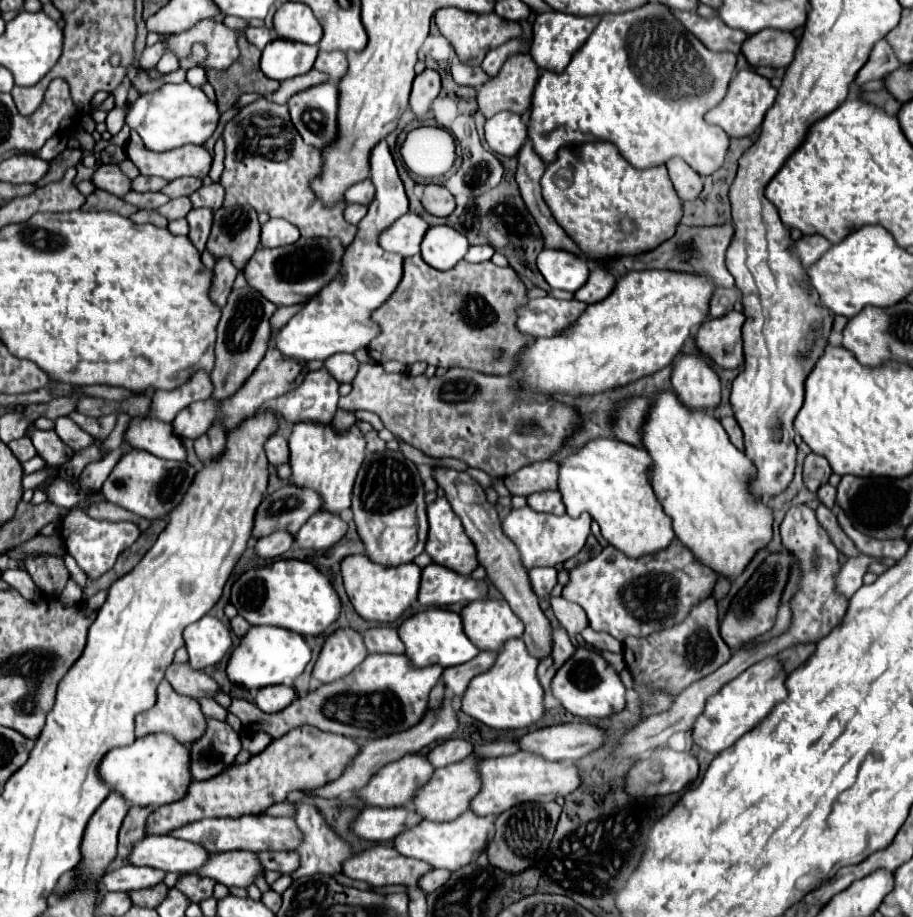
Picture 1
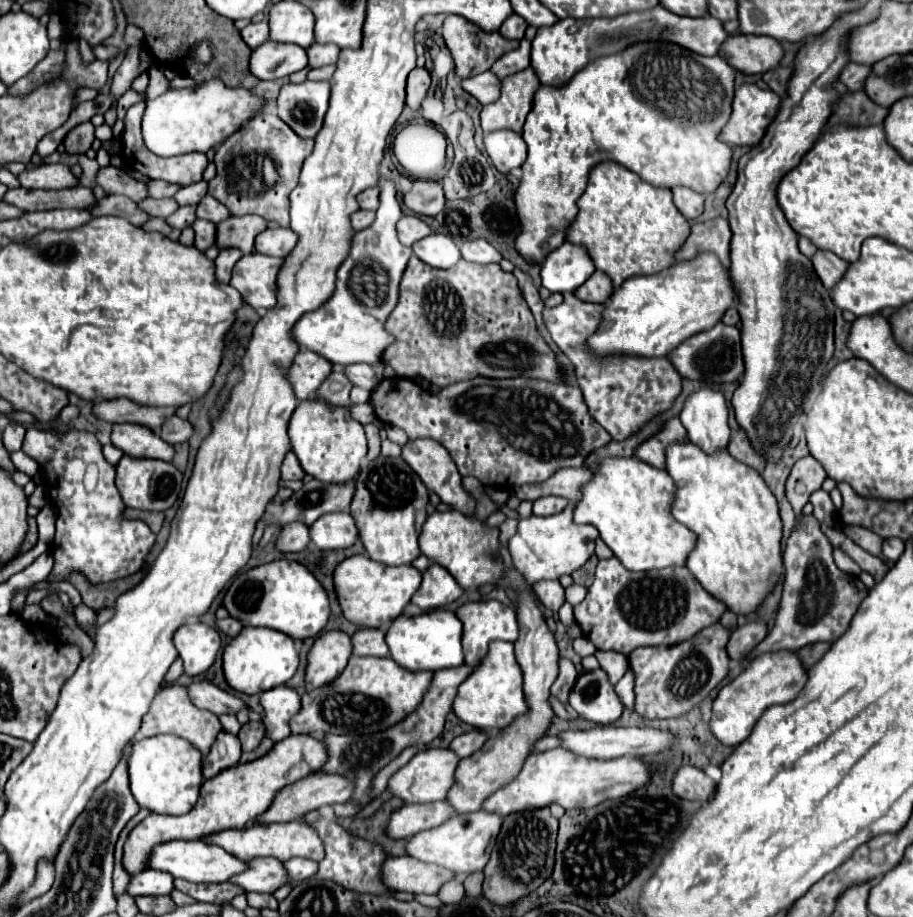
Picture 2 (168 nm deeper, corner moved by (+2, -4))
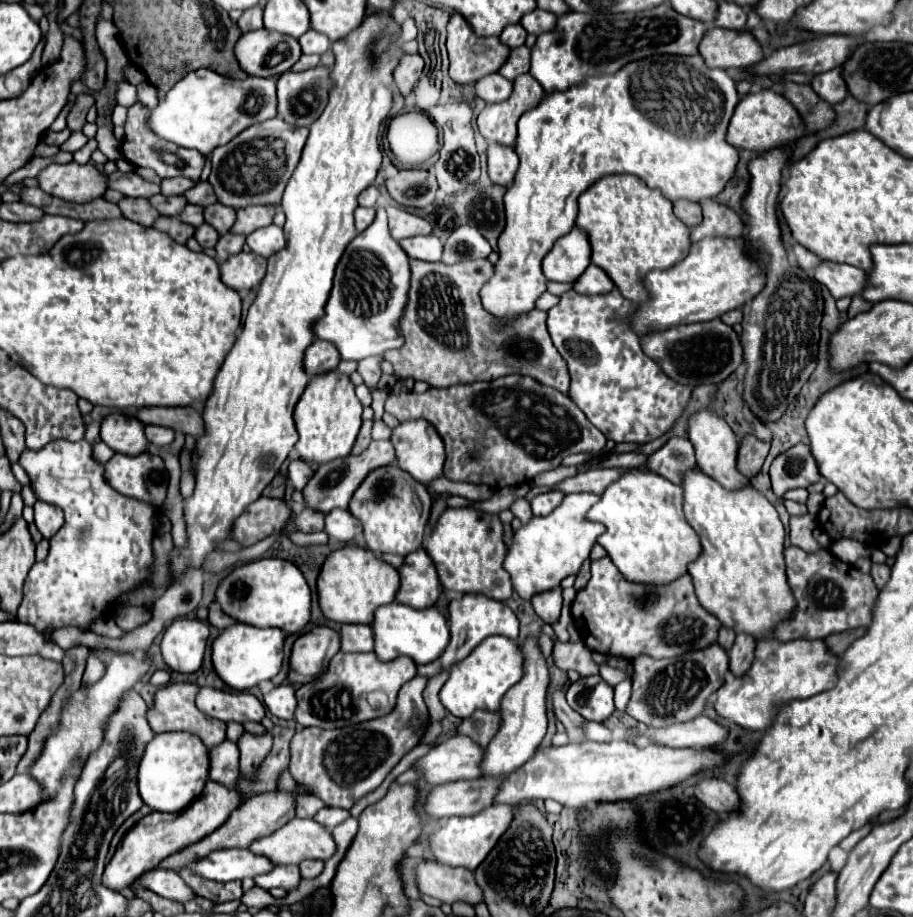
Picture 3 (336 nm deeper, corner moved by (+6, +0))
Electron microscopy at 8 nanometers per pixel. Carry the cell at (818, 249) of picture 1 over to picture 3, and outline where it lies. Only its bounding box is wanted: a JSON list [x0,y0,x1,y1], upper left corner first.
[814,262,868,300]

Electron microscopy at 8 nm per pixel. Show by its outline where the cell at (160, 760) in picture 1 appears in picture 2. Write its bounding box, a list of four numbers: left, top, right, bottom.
[128,736,202,816]

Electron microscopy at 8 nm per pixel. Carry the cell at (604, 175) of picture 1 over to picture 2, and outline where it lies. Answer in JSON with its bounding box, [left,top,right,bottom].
[566,160,690,288]

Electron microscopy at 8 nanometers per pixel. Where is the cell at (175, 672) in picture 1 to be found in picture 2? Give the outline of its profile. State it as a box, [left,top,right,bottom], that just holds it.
[186,680,244,714]

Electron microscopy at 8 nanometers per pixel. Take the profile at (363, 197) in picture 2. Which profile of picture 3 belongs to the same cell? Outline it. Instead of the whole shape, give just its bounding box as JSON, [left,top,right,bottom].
[358,186,378,206]

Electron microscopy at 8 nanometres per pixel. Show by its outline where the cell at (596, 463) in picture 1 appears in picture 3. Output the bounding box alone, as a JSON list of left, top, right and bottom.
[588,468,700,586]

